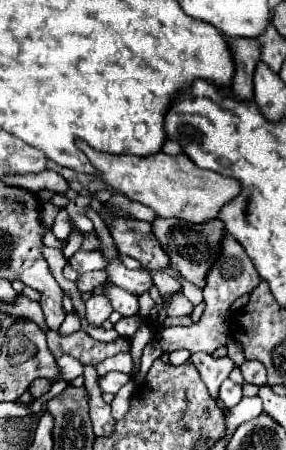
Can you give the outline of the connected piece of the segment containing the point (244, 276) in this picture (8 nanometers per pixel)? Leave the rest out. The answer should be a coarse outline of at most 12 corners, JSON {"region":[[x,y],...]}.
{"region":[[222,237],[206,273],[206,311],[190,327],[164,327],[166,353],[214,353],[228,343],[226,315],[260,275],[244,247]]}

